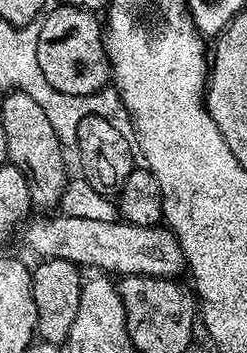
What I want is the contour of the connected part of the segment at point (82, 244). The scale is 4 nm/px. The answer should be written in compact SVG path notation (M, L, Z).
M62 213L52 215L55 215L52 219L33 220L23 235L28 249L36 251L43 259L68 259L80 268L95 267L91 269L119 277L148 275L154 279L175 279L184 274L183 250L166 226L138 227L122 221L85 221Z

